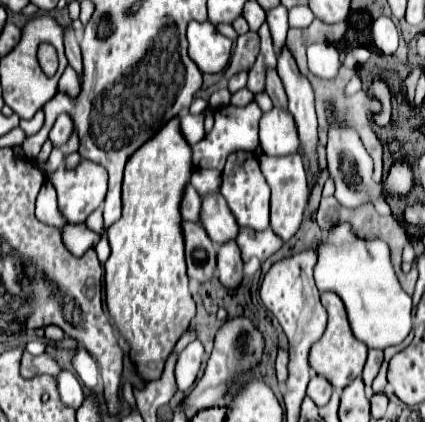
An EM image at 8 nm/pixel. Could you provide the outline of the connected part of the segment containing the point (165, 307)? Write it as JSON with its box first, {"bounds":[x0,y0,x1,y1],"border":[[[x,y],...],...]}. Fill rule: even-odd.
{"bounds":[104,118,196,382],"border":[[[174,118],[172,122],[168,122],[168,126],[164,126],[164,130],[160,130],[160,134],[156,134],[156,138],[152,138],[152,142],[144,144],[140,150],[136,150],[136,154],[132,154],[132,158],[128,160],[128,166],[126,166],[126,172],[124,172],[124,184],[122,184],[122,218],[118,222],[114,222],[110,228],[108,228],[108,242],[110,242],[110,258],[104,262],[104,288],[106,288],[106,308],[108,308],[108,314],[110,318],[114,320],[114,324],[118,326],[120,334],[124,336],[124,340],[128,342],[130,346],[130,360],[138,372],[138,376],[146,382],[152,382],[152,380],[158,380],[162,370],[164,370],[164,362],[168,358],[168,354],[174,350],[178,338],[186,332],[186,328],[190,326],[190,320],[194,318],[196,314],[196,306],[194,306],[194,300],[192,300],[192,294],[190,294],[190,288],[188,288],[188,276],[186,276],[186,262],[184,262],[184,238],[180,238],[180,194],[184,192],[184,182],[190,182],[190,176],[194,172],[194,166],[192,166],[192,150],[190,150],[190,144],[184,140],[182,132],[180,132],[180,120]]]}

